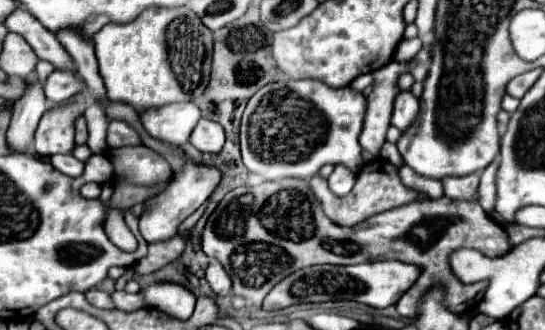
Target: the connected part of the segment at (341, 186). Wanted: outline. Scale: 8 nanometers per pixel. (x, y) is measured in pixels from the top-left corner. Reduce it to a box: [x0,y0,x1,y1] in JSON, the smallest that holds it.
[327,165,355,195]

